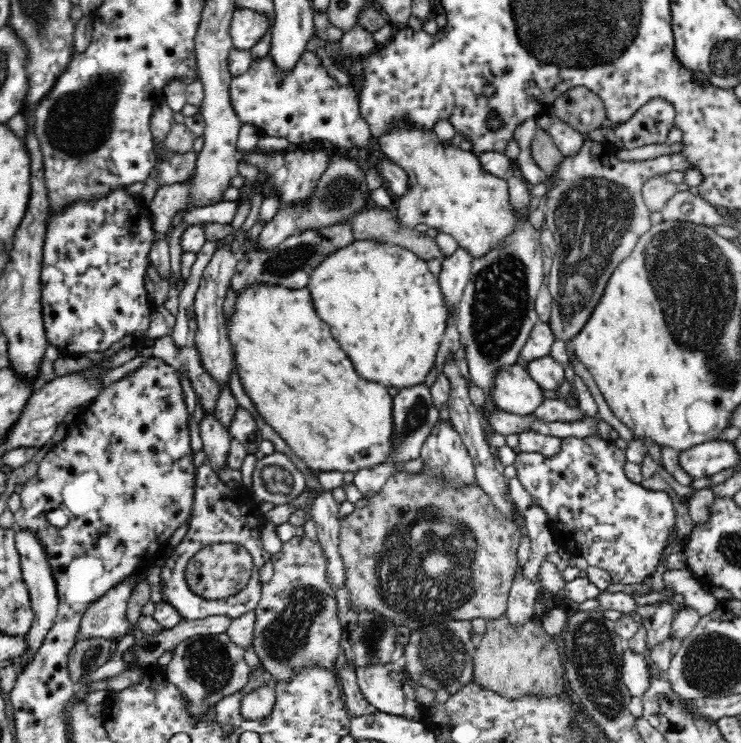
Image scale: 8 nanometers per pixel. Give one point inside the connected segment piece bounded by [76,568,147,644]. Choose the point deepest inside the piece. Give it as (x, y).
(106, 617)

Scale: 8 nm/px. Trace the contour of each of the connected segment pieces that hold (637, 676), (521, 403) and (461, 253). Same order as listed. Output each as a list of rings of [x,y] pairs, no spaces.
[[[625,647],[622,657],[623,682],[632,696],[642,698],[650,686],[646,654],[638,654]]]
[[[519,363],[500,367],[494,375],[490,396],[493,403],[506,412],[525,415],[546,399],[543,388],[529,375],[527,368]]]
[[[459,247],[452,256],[444,258],[442,262],[438,274],[438,285],[440,285],[447,310],[450,308],[458,310],[463,290],[471,275],[472,259],[468,251]]]

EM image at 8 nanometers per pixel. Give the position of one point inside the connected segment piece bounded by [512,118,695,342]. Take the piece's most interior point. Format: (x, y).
(596, 212)

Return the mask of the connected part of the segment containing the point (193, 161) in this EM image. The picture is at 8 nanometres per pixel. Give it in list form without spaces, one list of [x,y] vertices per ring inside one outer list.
[[[153,140],[153,144],[157,158],[155,169],[160,188],[185,183],[193,177],[197,165],[197,155],[193,150],[178,154],[169,150],[164,142]]]

